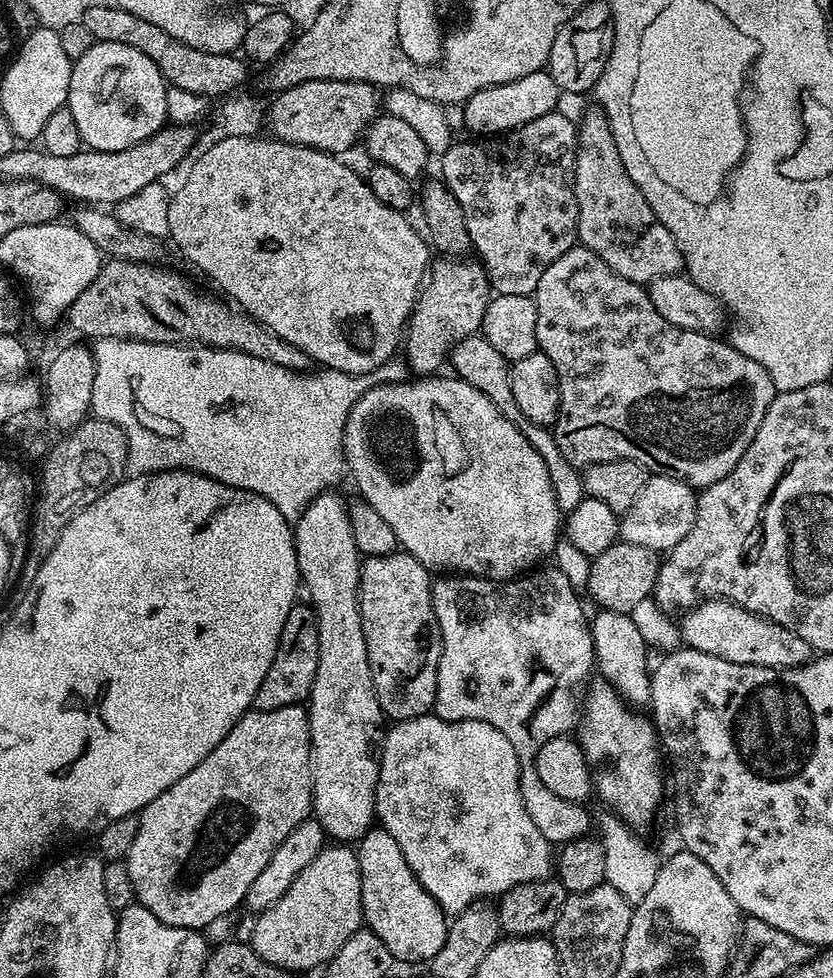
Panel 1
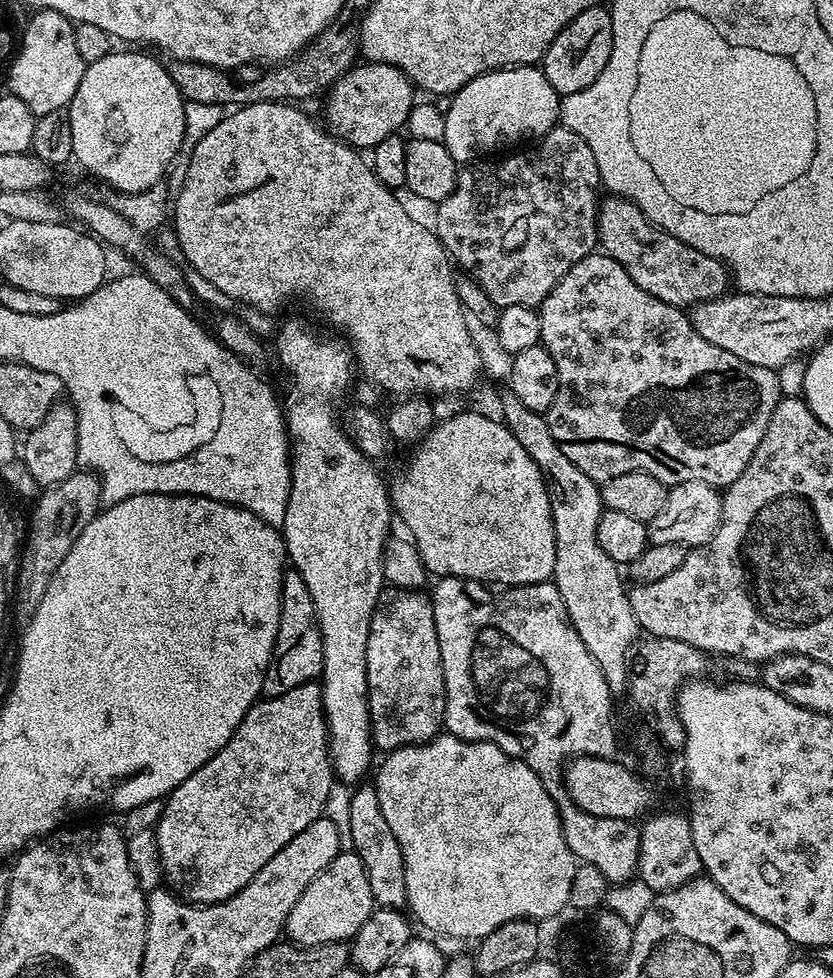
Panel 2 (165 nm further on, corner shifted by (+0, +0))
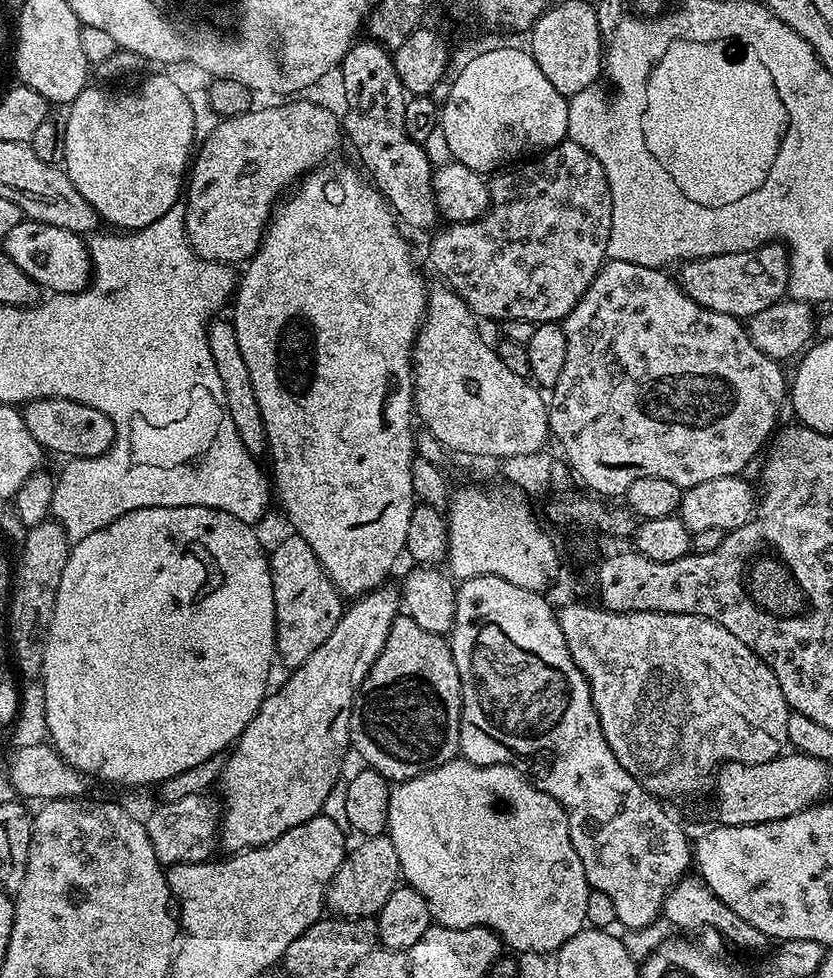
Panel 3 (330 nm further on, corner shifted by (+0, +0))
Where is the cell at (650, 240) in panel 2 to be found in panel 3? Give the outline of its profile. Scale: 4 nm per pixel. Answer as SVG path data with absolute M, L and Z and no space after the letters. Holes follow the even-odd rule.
M764 242L761 245L761 248L759 245L751 252L731 252L683 261L678 268L681 290L694 298L698 306L737 318L751 318L779 304L788 292L788 249L779 242Z

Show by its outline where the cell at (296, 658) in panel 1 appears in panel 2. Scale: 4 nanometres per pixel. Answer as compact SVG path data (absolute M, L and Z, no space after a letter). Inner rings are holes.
M285 571L278 634L274 642L272 660L268 663L264 675L263 695L281 696L303 684L319 681L323 670L322 634L318 614L314 610L314 598L310 598L310 590L306 590L306 582L302 582L302 578L296 571Z

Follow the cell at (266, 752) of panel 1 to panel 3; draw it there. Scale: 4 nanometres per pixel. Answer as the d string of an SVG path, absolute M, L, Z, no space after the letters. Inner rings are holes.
M381 586L353 599L340 616L338 626L302 662L302 666L287 673L288 681L280 689L269 691L260 704L258 714L242 730L230 751L228 761L220 774L218 789L224 799L222 815L218 820L218 844L225 853L242 852L245 848L257 848L274 842L286 830L310 822L310 818L325 811L328 795L341 783L340 771L344 768L344 755L350 752L350 710L354 706L356 692L362 686L366 674L374 666L382 646L390 632L390 626L401 611L400 593L395 587Z

